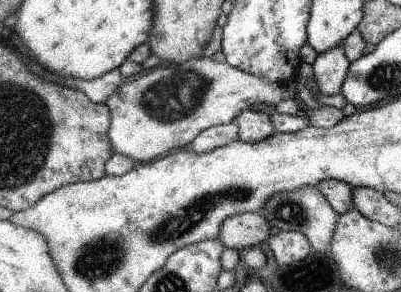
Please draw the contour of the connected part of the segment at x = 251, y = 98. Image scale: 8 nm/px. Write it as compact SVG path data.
M205 57L205 59L193 59L183 65L175 65L175 67L158 66L147 75L125 83L120 90L116 91L116 94L113 94L108 101L113 111L113 127L109 135L115 145L115 151L135 159L139 164L147 164L177 149L186 148L205 129L231 123L244 109L255 103L277 107L285 99L298 98L299 90L295 83L287 83L287 85L271 83L267 79L245 73L227 62L219 63L210 57Z

